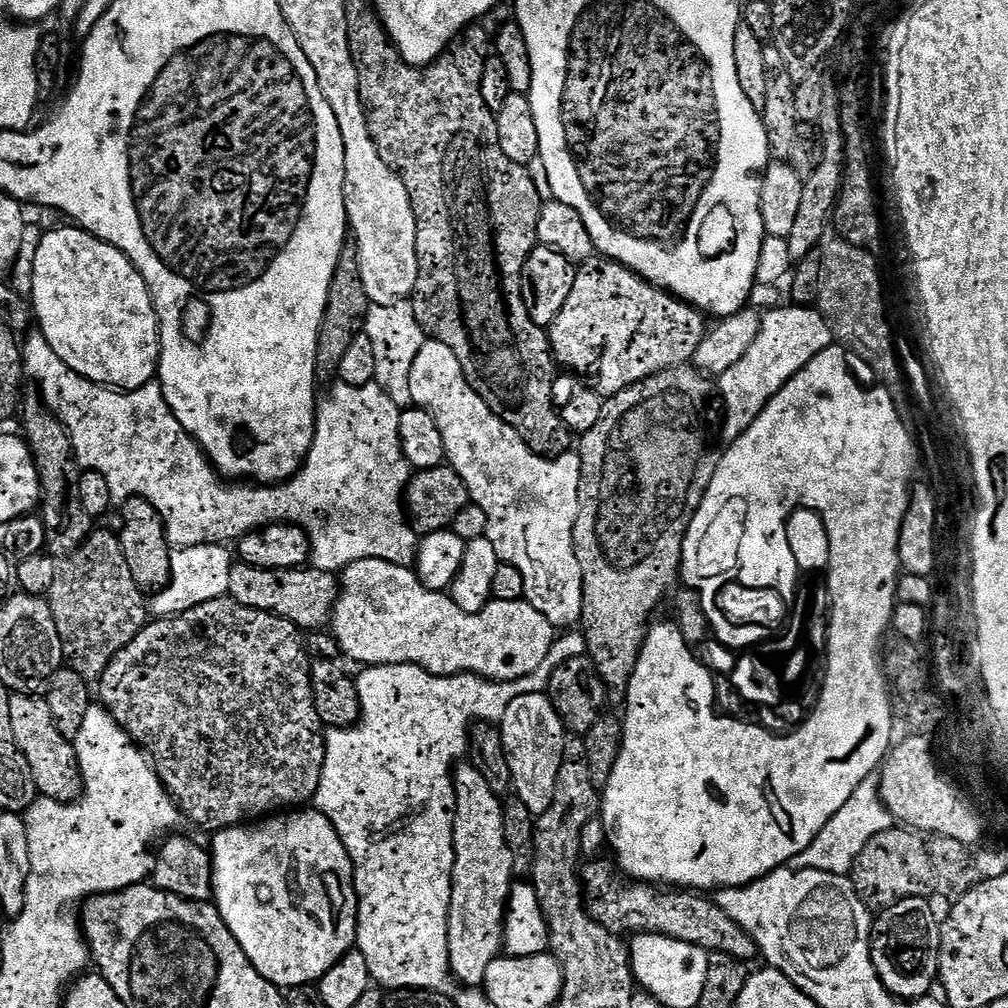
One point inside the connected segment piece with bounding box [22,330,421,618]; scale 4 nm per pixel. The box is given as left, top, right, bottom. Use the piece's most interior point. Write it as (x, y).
(348, 495)

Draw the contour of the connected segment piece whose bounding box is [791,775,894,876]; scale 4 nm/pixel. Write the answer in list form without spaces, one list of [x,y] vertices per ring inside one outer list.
[[[870,775],[850,794],[846,806],[842,806],[842,810],[838,810],[838,814],[834,814],[834,818],[830,818],[826,826],[822,826],[814,842],[810,842],[810,846],[806,846],[802,854],[792,859],[791,867],[848,876],[852,867],[856,865],[856,859],[862,853],[863,847],[876,834],[890,831],[893,827],[894,821],[890,810],[886,810],[880,797],[880,781],[875,775]]]

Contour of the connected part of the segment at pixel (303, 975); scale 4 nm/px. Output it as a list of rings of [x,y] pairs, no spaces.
[[[288,810],[283,814],[272,814],[255,822],[237,824],[234,828],[223,828],[221,832],[215,833],[211,837],[212,844],[210,843],[213,868],[212,895],[215,906],[222,914],[230,934],[234,934],[234,938],[238,938],[238,946],[242,946],[246,958],[250,958],[254,970],[258,970],[258,974],[262,978],[266,978],[281,990],[303,984],[315,985],[330,970],[330,966],[339,962],[347,952],[353,951],[356,943],[358,902],[356,901],[356,877],[352,859],[342,838],[338,838],[338,830],[334,830],[330,818],[326,818],[326,814],[315,810],[304,811],[308,810]]]

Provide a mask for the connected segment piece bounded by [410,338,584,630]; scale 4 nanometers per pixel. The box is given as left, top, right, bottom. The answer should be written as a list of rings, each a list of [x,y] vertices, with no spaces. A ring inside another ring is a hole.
[[[425,339],[424,345],[418,350],[410,369],[410,394],[413,405],[426,408],[434,422],[438,422],[438,430],[442,430],[442,442],[446,446],[447,463],[460,475],[462,482],[466,482],[469,501],[486,510],[486,535],[490,542],[494,542],[498,558],[522,573],[524,599],[534,606],[534,610],[546,614],[557,630],[564,630],[571,624],[579,625],[584,587],[582,570],[572,545],[580,493],[579,455],[569,450],[561,456],[549,458],[530,450],[516,430],[493,414],[490,406],[486,406],[486,402],[482,402],[480,395],[472,389],[462,374],[458,358],[454,358],[454,350],[450,350],[450,346],[442,346],[442,342],[437,340]]]

